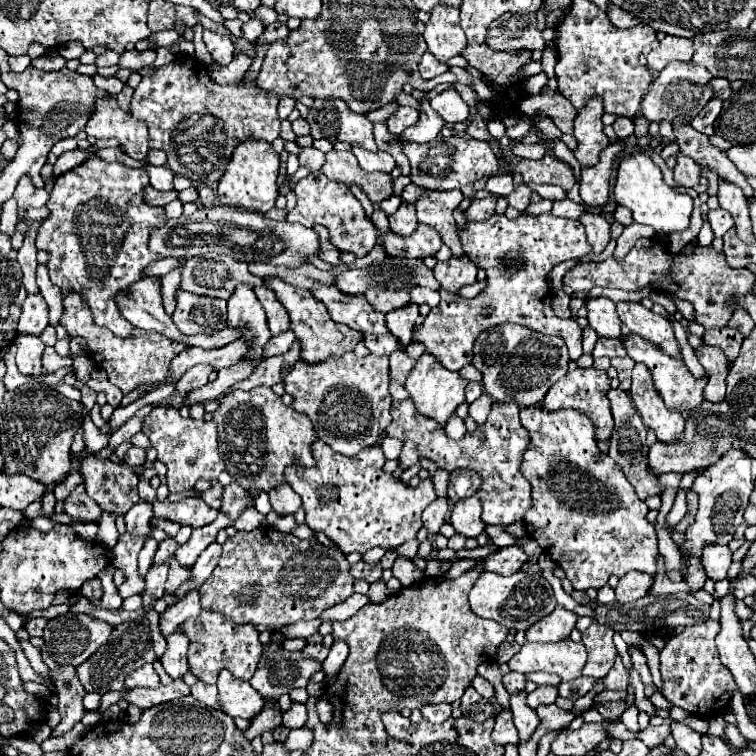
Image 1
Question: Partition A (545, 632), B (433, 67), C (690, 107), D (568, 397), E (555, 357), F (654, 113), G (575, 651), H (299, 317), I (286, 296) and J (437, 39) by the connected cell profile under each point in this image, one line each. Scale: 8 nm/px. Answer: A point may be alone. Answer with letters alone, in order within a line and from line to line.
A
B
C F
D
E
G
H I
J

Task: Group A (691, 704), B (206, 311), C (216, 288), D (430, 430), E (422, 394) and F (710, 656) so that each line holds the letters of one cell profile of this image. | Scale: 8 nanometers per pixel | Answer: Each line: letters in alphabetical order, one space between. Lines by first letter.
A F
B
C
D
E

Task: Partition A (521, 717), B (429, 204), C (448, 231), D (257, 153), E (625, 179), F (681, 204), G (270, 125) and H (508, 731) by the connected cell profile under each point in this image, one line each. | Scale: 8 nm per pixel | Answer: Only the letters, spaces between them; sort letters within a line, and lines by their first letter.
A
B C
D
E F
G
H

